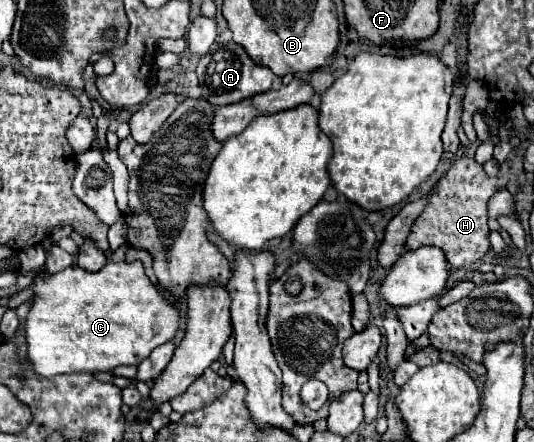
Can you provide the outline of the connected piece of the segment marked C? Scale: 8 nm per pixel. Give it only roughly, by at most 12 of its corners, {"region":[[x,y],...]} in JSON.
{"region":[[141,261],[37,279],[35,373],[139,365],[181,309]]}

